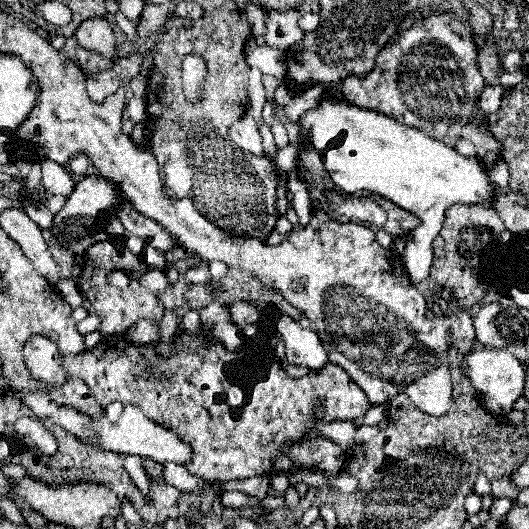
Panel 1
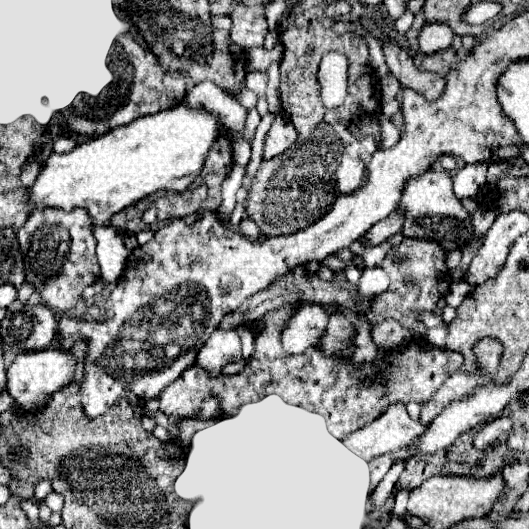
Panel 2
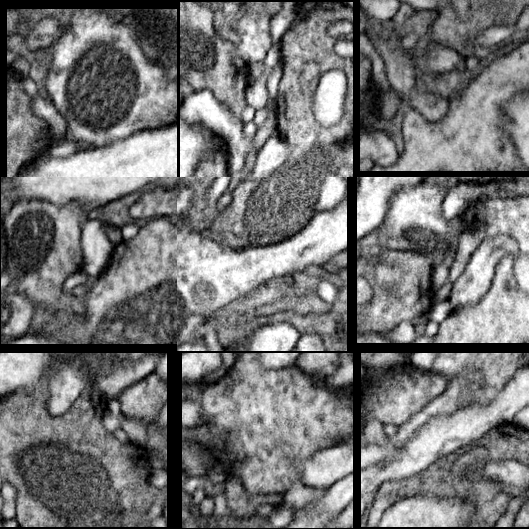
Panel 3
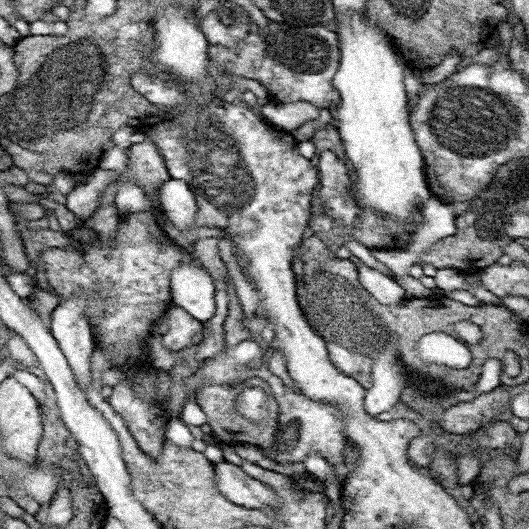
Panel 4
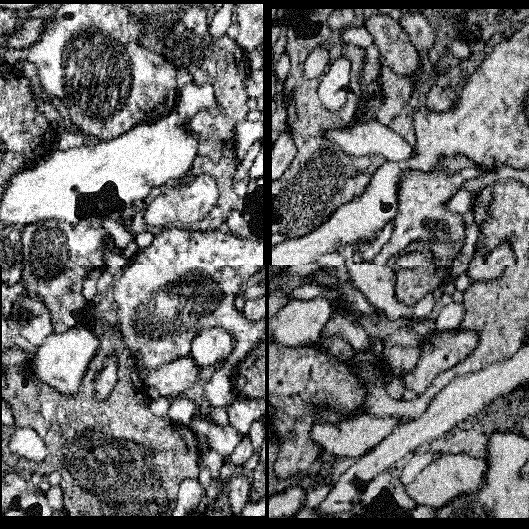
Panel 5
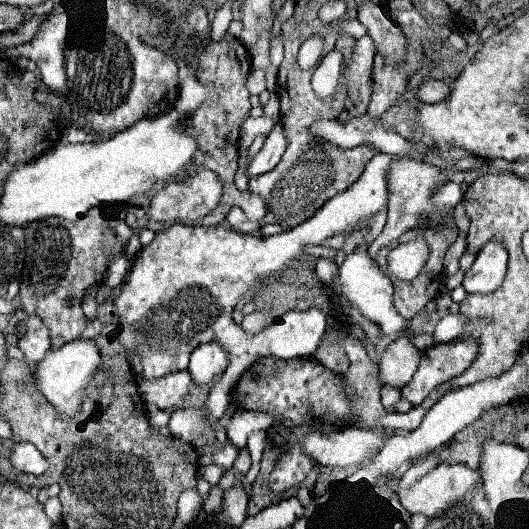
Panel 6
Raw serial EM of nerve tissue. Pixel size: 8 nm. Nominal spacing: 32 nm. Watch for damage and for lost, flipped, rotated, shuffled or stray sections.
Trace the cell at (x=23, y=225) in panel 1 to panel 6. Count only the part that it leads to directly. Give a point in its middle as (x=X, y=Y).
(x=487, y=274)

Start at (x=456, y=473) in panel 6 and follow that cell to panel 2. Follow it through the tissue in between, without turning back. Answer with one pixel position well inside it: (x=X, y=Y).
(x=444, y=500)

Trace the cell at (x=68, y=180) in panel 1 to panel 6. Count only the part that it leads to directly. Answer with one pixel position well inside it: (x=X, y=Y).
(x=446, y=196)

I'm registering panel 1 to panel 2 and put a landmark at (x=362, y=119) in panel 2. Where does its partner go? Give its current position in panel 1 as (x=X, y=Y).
(x=166, y=119)

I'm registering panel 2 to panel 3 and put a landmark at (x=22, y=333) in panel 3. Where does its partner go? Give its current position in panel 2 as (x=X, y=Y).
(x=45, y=346)

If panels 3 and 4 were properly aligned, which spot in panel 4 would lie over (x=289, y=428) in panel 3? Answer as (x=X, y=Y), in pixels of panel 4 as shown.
(x=111, y=296)

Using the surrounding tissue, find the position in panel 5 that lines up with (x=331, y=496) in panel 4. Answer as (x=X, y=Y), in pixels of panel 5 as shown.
(x=494, y=181)

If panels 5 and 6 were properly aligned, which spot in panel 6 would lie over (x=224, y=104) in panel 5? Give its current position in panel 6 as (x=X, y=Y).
(x=226, y=100)

